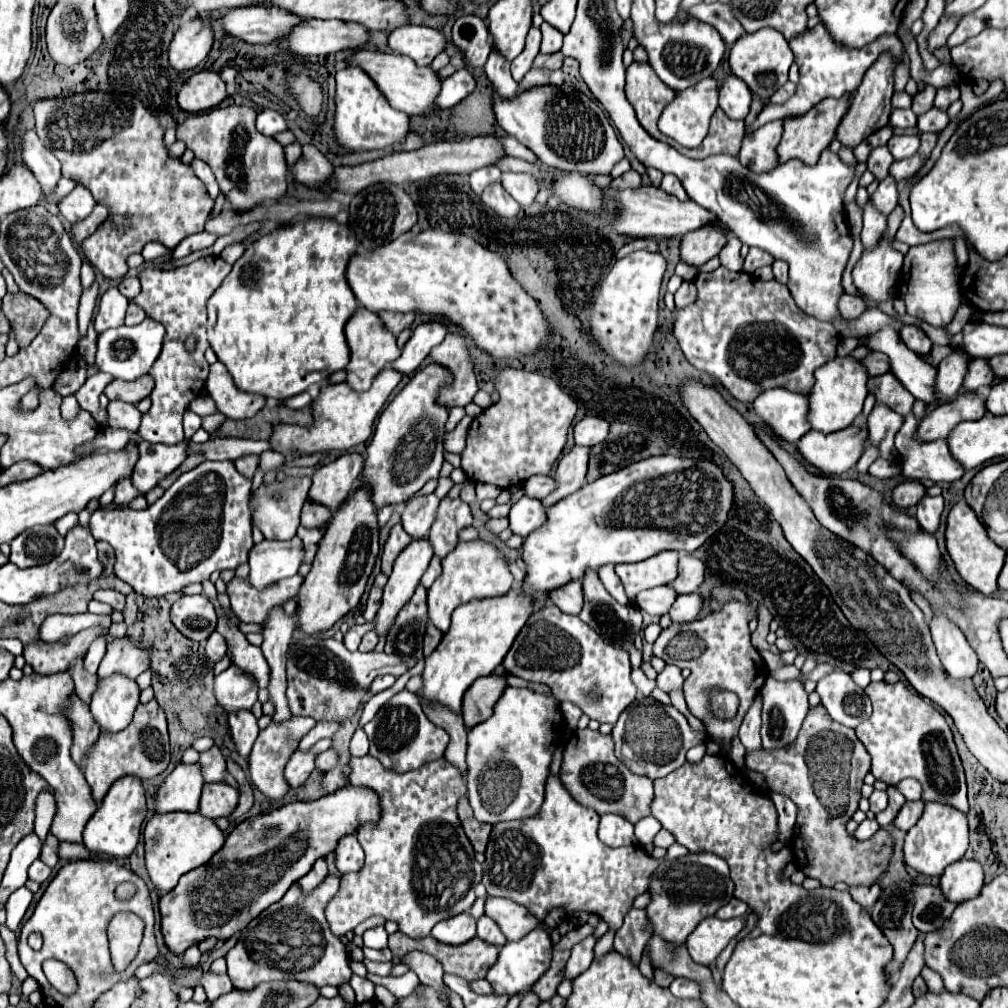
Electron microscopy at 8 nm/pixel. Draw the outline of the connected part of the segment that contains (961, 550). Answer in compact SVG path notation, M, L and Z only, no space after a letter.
M960 500L958 504L952 506L950 514L948 514L948 522L946 522L946 550L958 570L958 574L962 576L962 580L966 584L970 584L974 590L990 596L992 592L996 592L996 578L1004 566L1004 556L1006 552L1002 548L998 548L998 544L994 544L988 536L986 536L986 528L980 524L980 520L976 518L974 510Z

